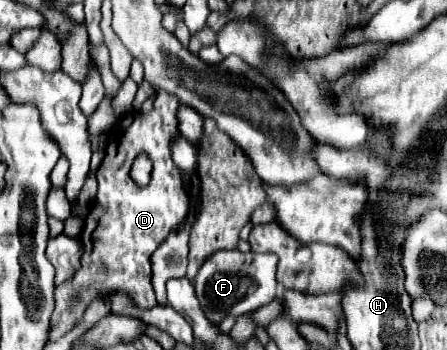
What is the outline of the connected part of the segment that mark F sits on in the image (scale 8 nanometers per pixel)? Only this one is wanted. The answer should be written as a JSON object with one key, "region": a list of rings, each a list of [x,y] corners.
{"region":[[[239,249],[217,251],[205,261],[201,273],[197,273],[193,285],[205,313],[211,313],[213,321],[221,321],[225,315],[239,317],[247,311],[257,311],[259,307],[271,303],[277,295],[277,255],[273,253],[253,253],[253,261],[245,263],[245,255]]]}

